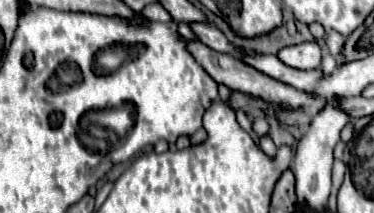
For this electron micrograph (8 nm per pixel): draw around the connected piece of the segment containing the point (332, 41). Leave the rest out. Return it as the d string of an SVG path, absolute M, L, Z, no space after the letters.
M329 31L329 35L327 35L327 45L329 45L329 49L331 49L333 55L341 55L339 51L343 49L343 41L345 41L345 39L343 39L339 33Z

